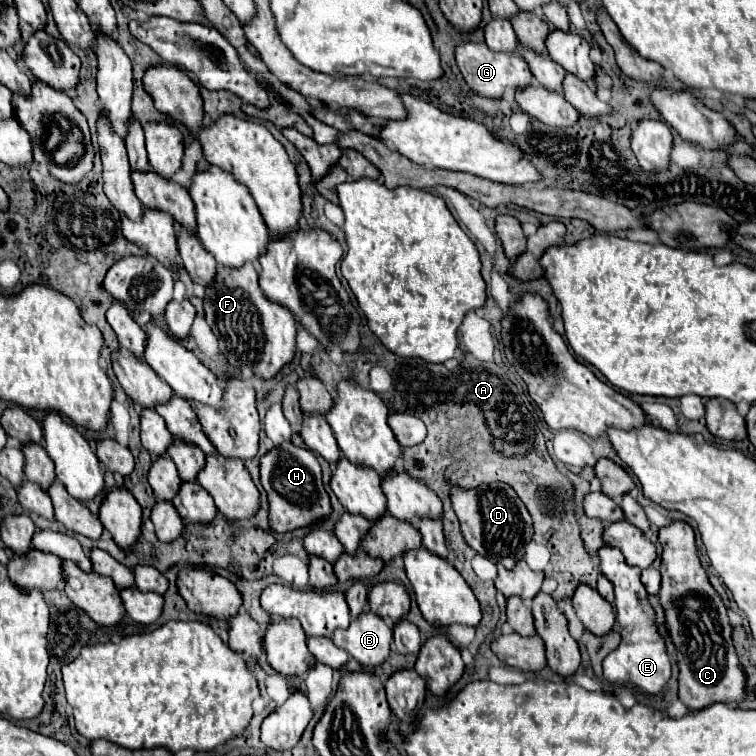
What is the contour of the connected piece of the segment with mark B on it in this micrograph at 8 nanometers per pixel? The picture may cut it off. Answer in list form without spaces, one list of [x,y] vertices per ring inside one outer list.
[[[366,610],[366,614],[352,620],[346,630],[338,630],[332,640],[364,668],[376,668],[382,666],[390,656],[392,628],[382,618]]]

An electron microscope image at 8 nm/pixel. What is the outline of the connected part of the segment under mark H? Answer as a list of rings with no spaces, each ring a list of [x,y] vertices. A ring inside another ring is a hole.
[[[286,442],[260,458],[260,482],[270,502],[270,528],[278,534],[310,526],[332,514],[330,496],[322,484],[322,468],[312,452]]]

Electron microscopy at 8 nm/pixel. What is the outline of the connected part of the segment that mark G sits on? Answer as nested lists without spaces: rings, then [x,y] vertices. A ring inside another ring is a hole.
[[[466,42],[460,44],[456,48],[456,64],[466,80],[466,84],[470,86],[472,92],[476,92],[478,96],[486,96],[486,98],[500,98],[504,94],[506,88],[528,88],[534,84],[534,76],[528,68],[528,62],[522,60],[518,54],[498,54],[488,50],[486,44],[476,44],[476,42]]]

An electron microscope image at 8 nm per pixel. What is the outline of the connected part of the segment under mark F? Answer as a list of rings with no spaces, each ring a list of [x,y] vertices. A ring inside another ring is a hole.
[[[252,264],[238,270],[220,270],[218,282],[206,290],[204,298],[206,320],[214,330],[220,352],[236,370],[252,368],[256,376],[270,380],[296,356],[296,320],[294,316],[274,302],[270,302],[258,284],[258,272]]]

